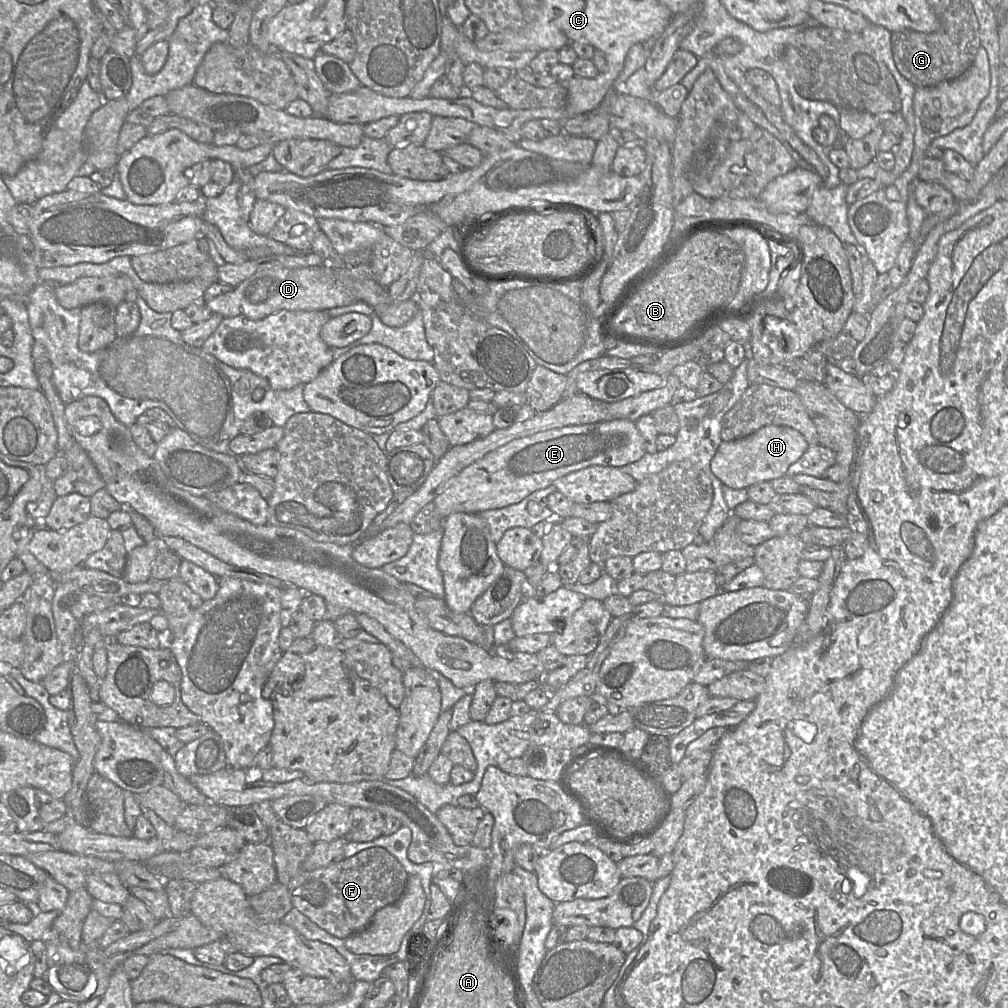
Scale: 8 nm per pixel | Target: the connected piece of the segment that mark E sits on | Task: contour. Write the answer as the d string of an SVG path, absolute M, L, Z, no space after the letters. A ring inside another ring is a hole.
M614 419L550 429L515 439L464 468L446 485L441 494L433 500L433 503L442 519L457 512L479 514L486 510L499 509L519 503L534 491L548 487L556 479L571 472L592 465L619 468L640 460L645 453L647 452L643 437L637 429L635 422L627 419Z

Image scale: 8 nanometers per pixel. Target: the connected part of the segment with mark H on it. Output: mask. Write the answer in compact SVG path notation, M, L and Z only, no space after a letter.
M767 425L747 437L722 441L710 467L725 486L732 489L748 488L759 482L786 476L788 467L804 454L808 446L809 443L798 430L788 426Z

